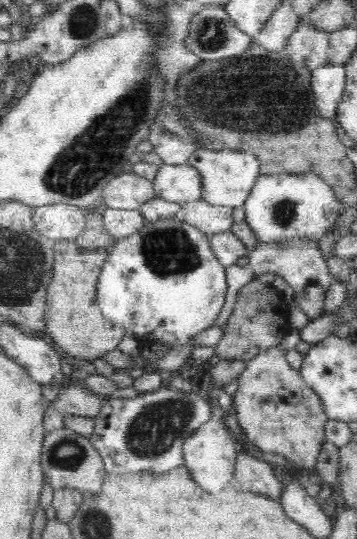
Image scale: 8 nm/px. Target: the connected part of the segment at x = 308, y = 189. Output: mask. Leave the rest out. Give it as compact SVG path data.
M294 173L294 175L260 175L258 179L256 179L256 183L254 183L254 187L252 187L252 191L250 191L250 195L248 195L248 199L246 199L243 208L244 208L244 219L250 225L250 228L254 230L254 234L256 234L256 243L260 242L287 242L288 240L293 240L294 238L298 238L298 240L314 240L314 242L318 242L319 239L327 233L329 230L333 230L336 227L337 219L340 212L341 206L340 199L336 199L334 192L326 183L324 183L316 173Z

